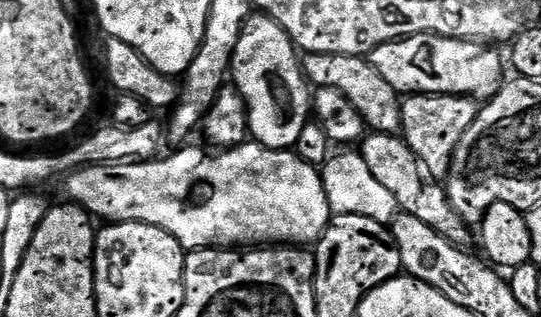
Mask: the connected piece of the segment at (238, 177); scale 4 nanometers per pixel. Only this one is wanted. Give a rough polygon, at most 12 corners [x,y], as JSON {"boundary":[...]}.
{"boundary":[[256,142],[91,164],[65,192],[186,250],[313,246],[320,171]]}

